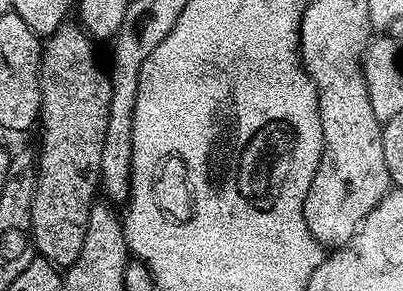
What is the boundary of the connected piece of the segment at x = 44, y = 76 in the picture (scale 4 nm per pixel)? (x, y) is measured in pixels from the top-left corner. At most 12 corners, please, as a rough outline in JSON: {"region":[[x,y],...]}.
{"region":[[86,29],[41,49],[31,236],[81,255],[101,189],[111,78]]}

